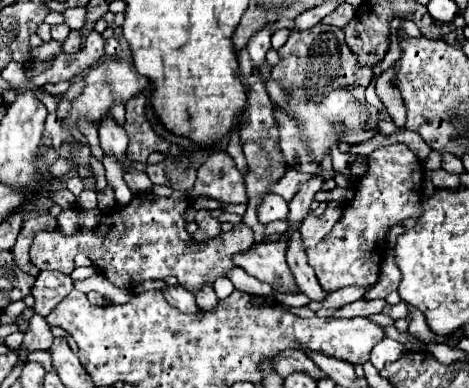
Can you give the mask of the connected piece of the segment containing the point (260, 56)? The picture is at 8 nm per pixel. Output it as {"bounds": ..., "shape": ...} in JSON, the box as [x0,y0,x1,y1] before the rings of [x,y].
{"bounds":[248,25,272,69],"shape":[[[266,25],[248,43],[248,53],[250,53],[250,61],[252,61],[254,69],[260,69],[266,63],[266,51],[270,49],[270,35],[272,35],[270,29],[272,29],[272,25]]]}

